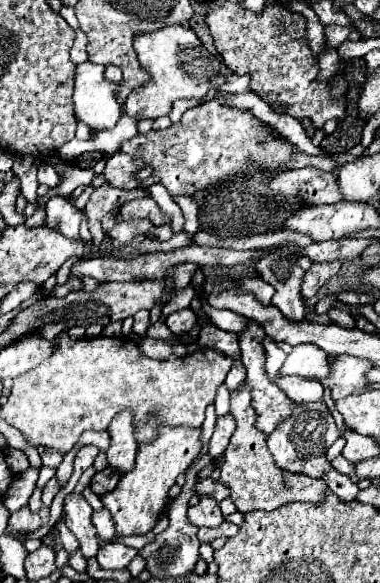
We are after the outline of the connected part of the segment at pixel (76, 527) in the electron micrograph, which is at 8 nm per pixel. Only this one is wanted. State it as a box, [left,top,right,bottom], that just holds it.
[63,495,99,557]

